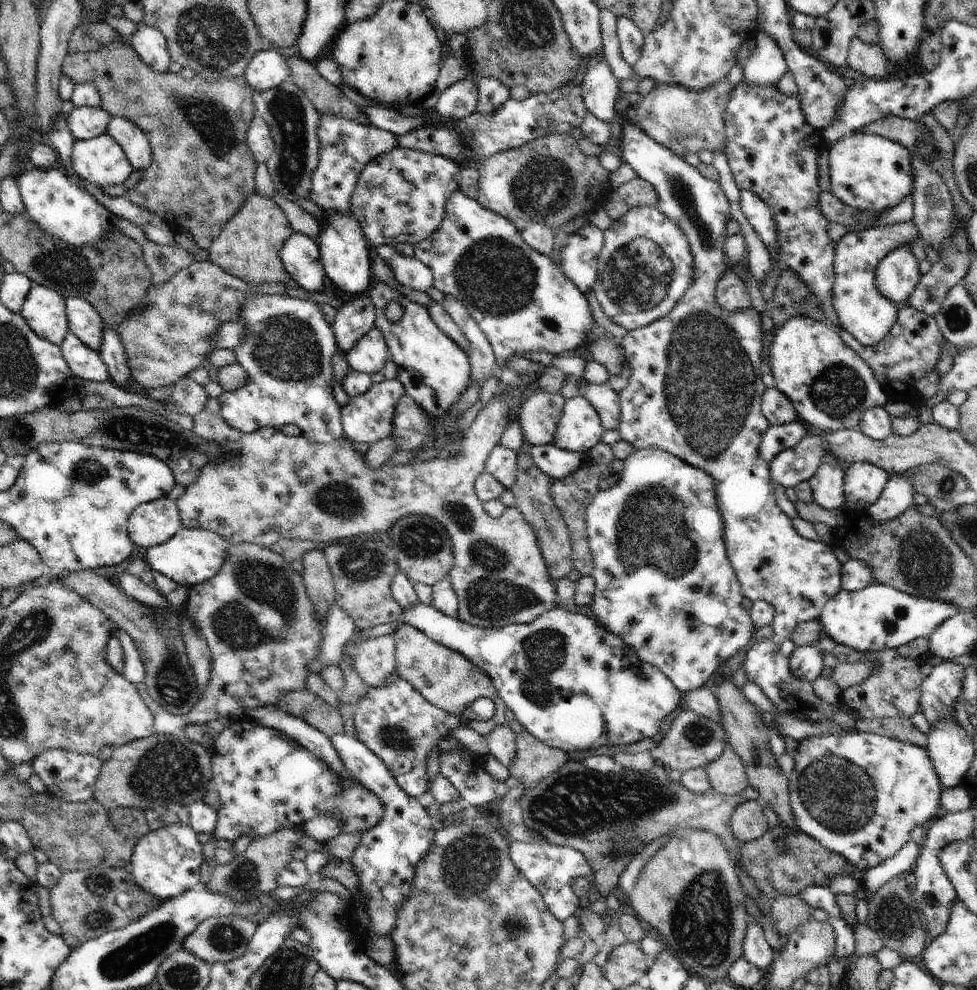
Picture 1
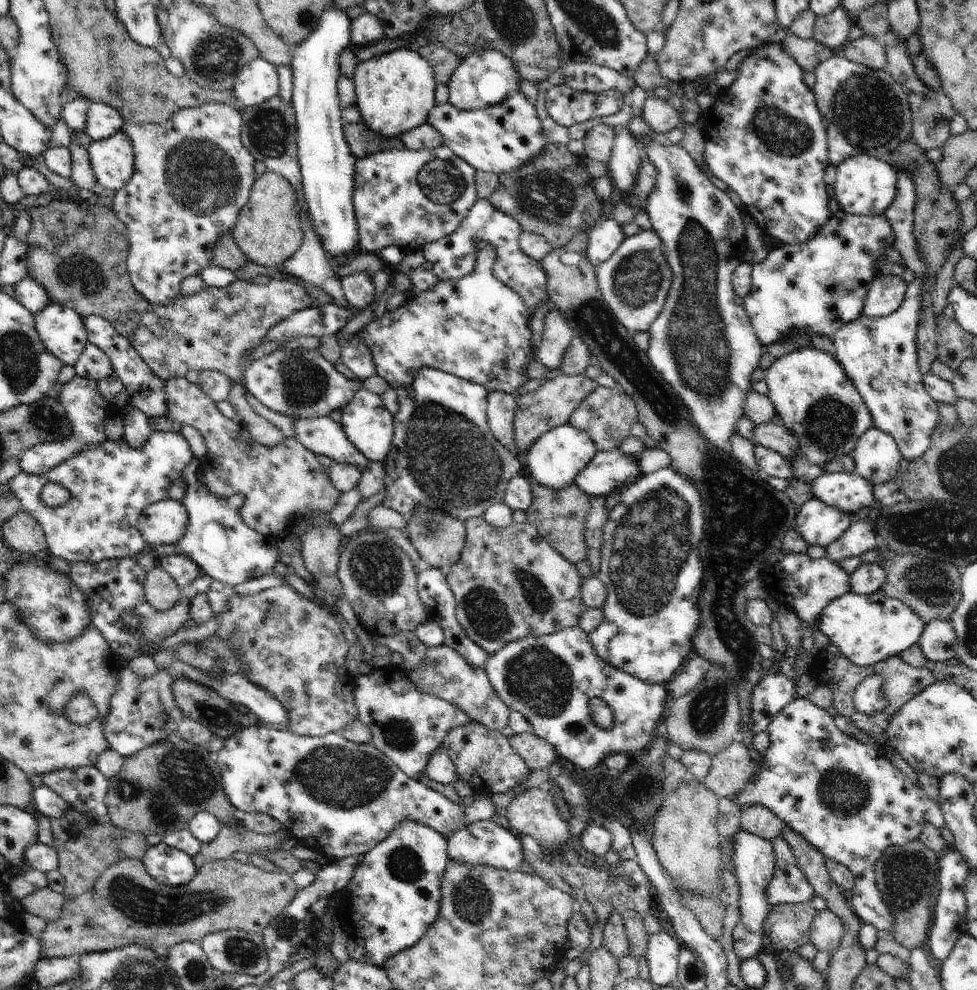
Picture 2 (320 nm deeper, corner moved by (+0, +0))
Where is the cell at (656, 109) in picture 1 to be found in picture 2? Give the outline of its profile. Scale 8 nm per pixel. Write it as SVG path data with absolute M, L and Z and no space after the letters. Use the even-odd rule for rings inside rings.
M652 93L646 97L641 117L647 122L652 131L666 134L680 126L677 110L665 99Z

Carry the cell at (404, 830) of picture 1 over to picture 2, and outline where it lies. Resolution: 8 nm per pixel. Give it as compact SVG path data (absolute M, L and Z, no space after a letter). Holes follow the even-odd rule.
M406 821L395 828L385 841L379 842L362 856L362 864L356 867L350 884L342 890L342 900L336 912L340 926L348 936L350 959L384 969L389 958L414 946L426 934L440 910L441 880L450 859L447 839L422 823Z

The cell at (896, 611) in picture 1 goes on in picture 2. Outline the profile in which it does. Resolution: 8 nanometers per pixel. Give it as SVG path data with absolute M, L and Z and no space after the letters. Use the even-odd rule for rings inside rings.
M882 590L869 595L848 591L824 608L815 625L842 656L866 668L916 644L924 627L925 622L906 603L886 596Z

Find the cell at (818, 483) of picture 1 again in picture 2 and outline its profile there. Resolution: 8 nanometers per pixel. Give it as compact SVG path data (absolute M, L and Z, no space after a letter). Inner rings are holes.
M814 497L798 508L793 527L796 527L808 547L826 548L836 542L854 521L851 514Z

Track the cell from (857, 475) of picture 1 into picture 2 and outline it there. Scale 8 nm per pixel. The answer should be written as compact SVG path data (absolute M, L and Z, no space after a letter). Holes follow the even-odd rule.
M822 473L811 482L813 496L828 506L856 516L862 508L876 507L873 486L856 473Z

